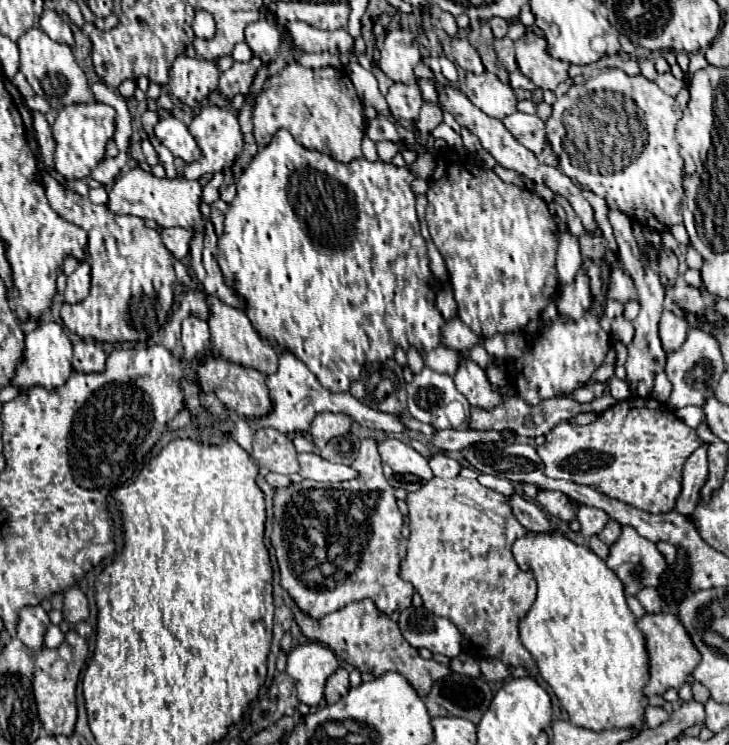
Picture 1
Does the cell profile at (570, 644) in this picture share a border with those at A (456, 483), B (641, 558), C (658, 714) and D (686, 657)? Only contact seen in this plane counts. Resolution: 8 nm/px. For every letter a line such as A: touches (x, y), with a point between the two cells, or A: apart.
A: touches (532, 603)
B: touches (616, 576)
C: touches (643, 717)
D: touches (648, 657)

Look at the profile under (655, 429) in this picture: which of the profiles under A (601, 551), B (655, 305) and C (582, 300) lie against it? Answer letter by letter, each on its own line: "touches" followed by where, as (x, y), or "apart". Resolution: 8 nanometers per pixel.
A: apart
B: touches (641, 396)
C: apart

